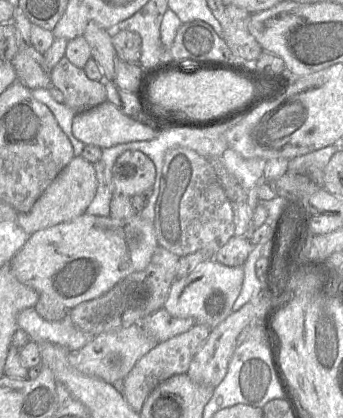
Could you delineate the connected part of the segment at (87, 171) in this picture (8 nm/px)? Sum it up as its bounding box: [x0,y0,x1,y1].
[17,156,97,235]

